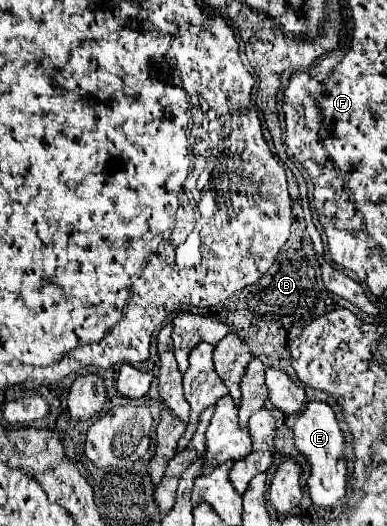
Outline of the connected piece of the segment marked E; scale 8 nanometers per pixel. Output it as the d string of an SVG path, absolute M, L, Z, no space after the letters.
M312 401L294 423L294 443L310 461L308 491L314 505L334 505L346 495L348 465L344 455L344 431L340 429L338 417L326 401Z

